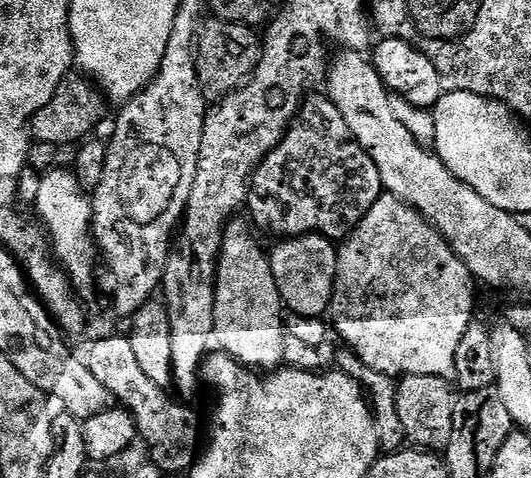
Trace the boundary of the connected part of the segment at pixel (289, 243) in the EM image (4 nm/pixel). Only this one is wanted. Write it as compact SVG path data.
M300 235L284 238L273 251L269 260L284 306L298 318L320 318L331 304L335 287L338 248L324 235Z

